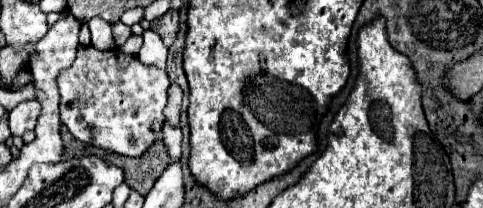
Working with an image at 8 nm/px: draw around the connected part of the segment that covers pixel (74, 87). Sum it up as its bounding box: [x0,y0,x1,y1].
[58,46,170,158]

